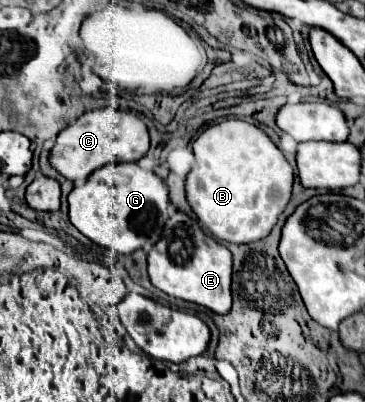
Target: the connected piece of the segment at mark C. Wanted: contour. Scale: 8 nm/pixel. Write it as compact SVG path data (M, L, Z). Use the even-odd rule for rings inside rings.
M113 106L99 108L79 116L73 124L63 128L49 152L51 166L71 182L85 182L103 164L137 162L149 150L147 126L131 112L119 112Z

